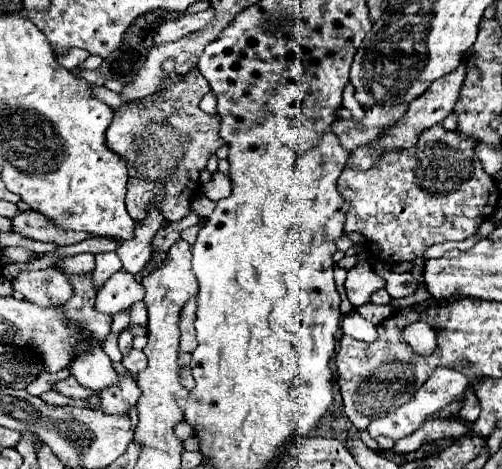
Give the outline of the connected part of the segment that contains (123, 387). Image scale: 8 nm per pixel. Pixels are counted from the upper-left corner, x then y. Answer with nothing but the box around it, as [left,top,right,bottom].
[100,374,140,414]

